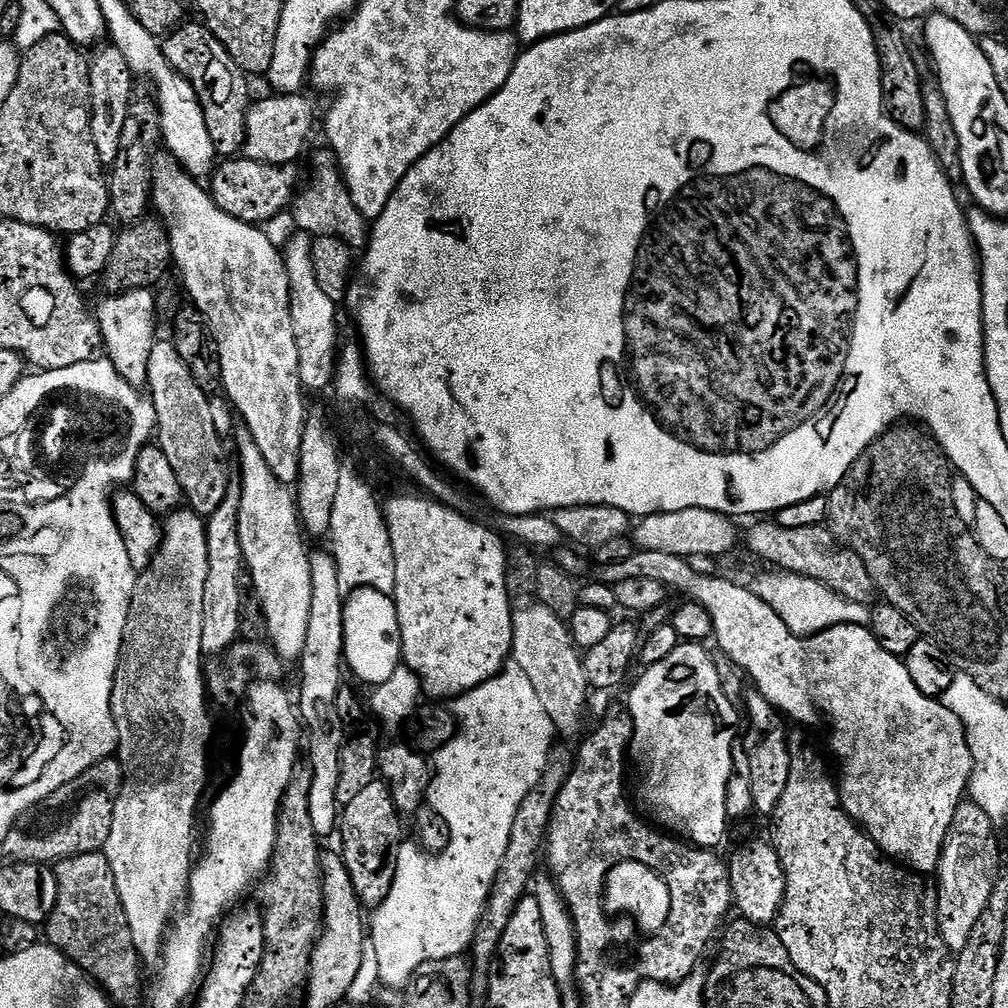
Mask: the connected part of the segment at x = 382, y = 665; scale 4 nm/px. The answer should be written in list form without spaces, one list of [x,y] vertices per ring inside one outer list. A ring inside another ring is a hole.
[[[359,588],[347,593],[344,601],[344,663],[369,686],[386,682],[402,664],[396,602],[389,593],[373,588]]]

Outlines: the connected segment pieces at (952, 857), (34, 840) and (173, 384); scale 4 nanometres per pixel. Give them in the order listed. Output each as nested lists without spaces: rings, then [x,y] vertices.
[[[962,802],[954,814],[954,822],[944,843],[938,869],[938,926],[946,946],[959,950],[970,942],[970,930],[978,922],[986,902],[990,902],[990,890],[994,890],[996,876],[1002,867],[1000,844],[996,841],[997,825],[988,816],[988,809],[971,802]]]
[[[109,758],[90,766],[82,774],[74,778],[74,782],[66,782],[66,786],[58,786],[50,792],[46,799],[38,802],[6,834],[2,848],[9,861],[17,864],[51,865],[57,860],[65,860],[78,854],[99,852],[110,838],[110,822],[114,822],[114,806],[118,802],[118,794],[124,788],[124,767],[119,759]]]
[[[158,342],[150,350],[146,388],[152,391],[150,399],[156,411],[160,449],[166,454],[174,474],[178,474],[187,507],[206,518],[214,514],[226,496],[230,475],[227,462],[220,460],[224,456],[225,441],[214,428],[209,393],[203,392],[198,382],[194,382],[186,362],[182,362],[171,342]]]

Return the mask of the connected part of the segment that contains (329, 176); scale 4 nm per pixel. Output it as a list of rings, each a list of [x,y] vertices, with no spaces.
[[[321,146],[312,160],[312,181],[305,183],[297,191],[291,205],[292,220],[295,227],[302,232],[309,232],[312,237],[333,236],[346,242],[353,250],[363,250],[368,247],[370,239],[370,221],[354,206],[354,198],[350,198],[350,190],[344,181],[336,162],[336,153],[327,146]]]

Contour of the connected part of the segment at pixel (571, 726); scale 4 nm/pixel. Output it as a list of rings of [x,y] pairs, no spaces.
[[[539,604],[515,609],[512,616],[511,657],[533,683],[546,714],[550,716],[553,731],[561,739],[572,742],[582,730],[586,694],[589,695],[590,689],[583,659],[573,642],[569,625]]]

